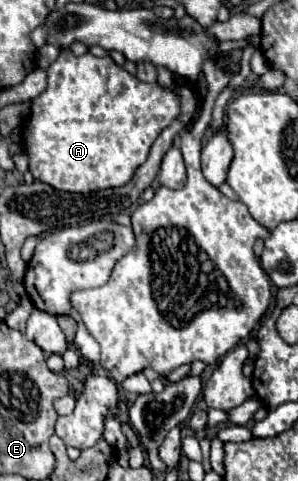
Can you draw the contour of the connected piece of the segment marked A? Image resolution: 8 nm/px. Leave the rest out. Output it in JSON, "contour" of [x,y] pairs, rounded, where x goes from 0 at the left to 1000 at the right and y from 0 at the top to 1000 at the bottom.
{"contour":[[[205,104],[198,121],[158,141],[158,183],[151,183],[151,191],[111,208],[111,216],[104,216],[104,241],[77,258],[77,308],[84,308],[91,324],[97,324],[97,353],[117,366],[117,374],[151,378],[151,383],[164,383],[164,387],[178,387],[191,395],[211,395],[211,399],[272,399],[272,403],[285,403],[285,399],[319,399],[319,395],[352,395],[352,391],[393,391],[406,383],[426,383],[440,374],[446,358],[460,353],[460,345],[473,345],[493,333],[500,308],[507,308],[513,291],[540,279],[547,266],[560,266],[601,241],[601,216],[607,216],[607,204],[601,204],[594,187],[547,183],[527,170],[520,175],[466,170],[419,141],[393,137],[366,116],[319,121],[299,108],[279,112],[279,116],[245,116],[238,104]]]}

